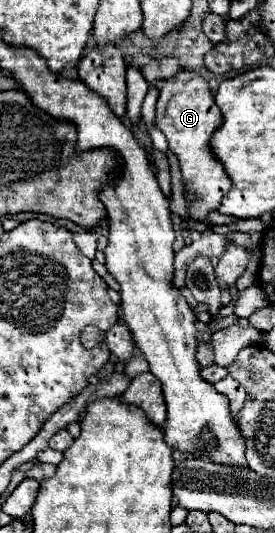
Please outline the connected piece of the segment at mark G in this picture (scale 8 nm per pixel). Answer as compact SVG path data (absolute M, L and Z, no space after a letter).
M184 68L172 78L162 82L158 104L156 104L156 126L164 132L170 152L174 152L180 160L182 180L186 188L196 194L194 204L188 204L188 212L192 218L200 222L206 222L208 212L220 206L222 196L230 188L230 182L222 170L222 164L218 160L212 160L214 156L208 146L210 136L218 128L220 122L222 122L222 112L214 102L208 82L200 74Z

